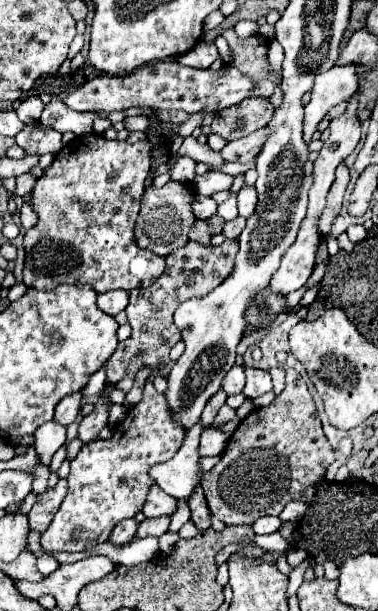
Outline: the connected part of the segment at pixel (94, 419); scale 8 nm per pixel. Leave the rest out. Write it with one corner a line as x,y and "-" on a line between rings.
102,392
100,402
94,406
94,412
92,412
90,416
82,418
82,422
80,422
80,426
78,426
78,440
80,440
82,444
92,442
92,440
98,438
100,430
102,430
102,428
106,426
106,422
108,422
108,408
110,408
110,404
112,404
112,402
110,402
108,394

